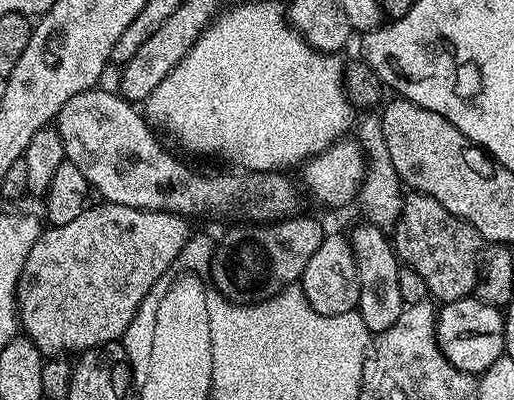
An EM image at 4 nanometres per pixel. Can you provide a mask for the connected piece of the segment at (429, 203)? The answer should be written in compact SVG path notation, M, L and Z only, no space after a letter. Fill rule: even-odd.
M411 192L403 200L402 213L392 229L392 244L399 258L424 277L429 292L438 296L439 302L459 301L477 290L484 238L470 221L460 219L427 193Z

